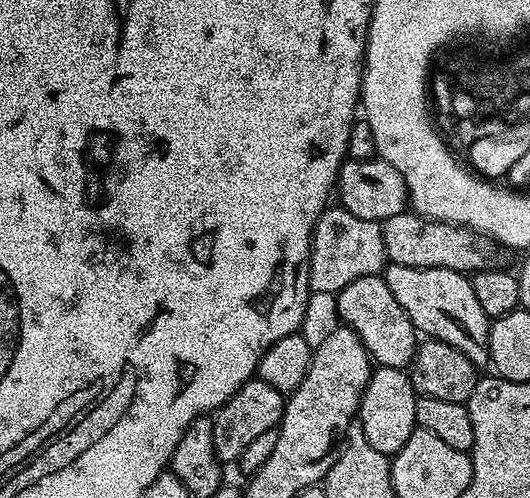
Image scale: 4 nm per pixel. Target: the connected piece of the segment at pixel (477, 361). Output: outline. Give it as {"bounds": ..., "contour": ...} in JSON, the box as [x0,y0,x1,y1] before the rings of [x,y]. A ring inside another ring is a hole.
{"bounds":[384,263,492,370],"contour":[[[387,263],[384,279],[388,290],[392,290],[392,298],[404,306],[404,314],[408,314],[423,337],[456,346],[456,350],[460,350],[460,354],[464,354],[464,358],[468,358],[468,362],[472,362],[479,370],[490,364],[492,318],[484,314],[467,273],[447,268],[409,268]]]}

